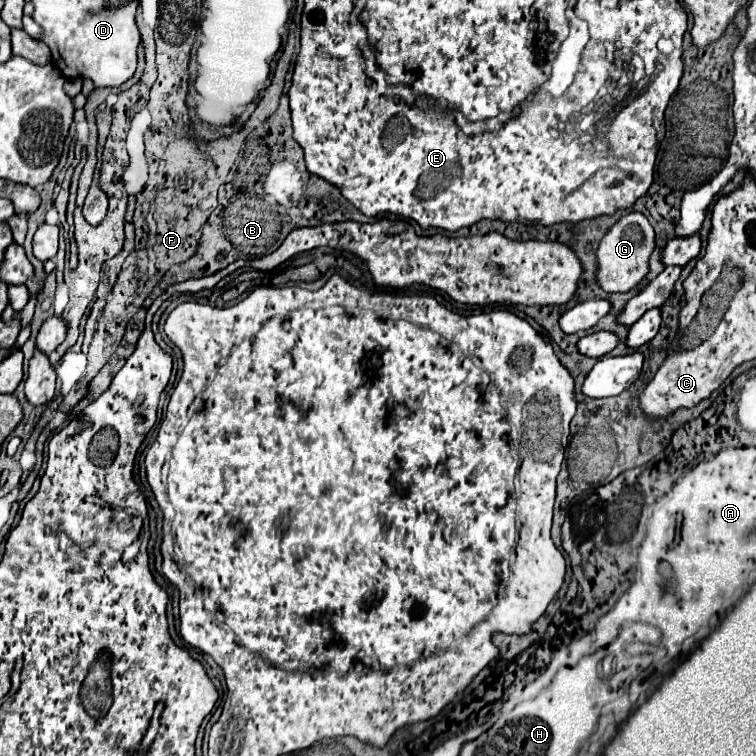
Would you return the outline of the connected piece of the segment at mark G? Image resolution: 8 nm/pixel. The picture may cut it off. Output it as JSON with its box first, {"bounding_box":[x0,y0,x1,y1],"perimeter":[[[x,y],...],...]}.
{"bounding_box":[595,212,655,292],"perimeter":[[[629,212],[617,220],[617,224],[603,236],[595,252],[597,272],[595,282],[605,292],[629,292],[647,274],[647,260],[655,248],[655,232],[649,220],[641,212]]]}

